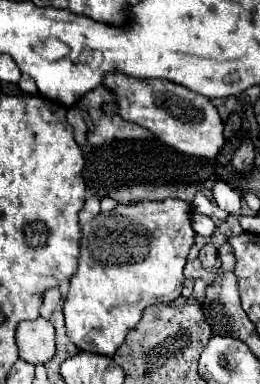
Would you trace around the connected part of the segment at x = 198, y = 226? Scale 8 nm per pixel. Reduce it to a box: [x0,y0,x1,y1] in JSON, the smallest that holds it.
[192,213,216,237]

